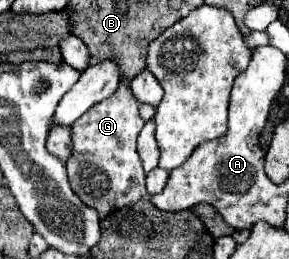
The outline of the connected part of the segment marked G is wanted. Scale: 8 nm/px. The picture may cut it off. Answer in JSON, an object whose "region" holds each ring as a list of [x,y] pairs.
{"region":[[[121,80],[113,96],[91,106],[71,126],[73,152],[65,162],[69,182],[73,192],[83,200],[83,204],[99,212],[99,218],[107,216],[115,208],[135,204],[147,194],[145,172],[135,148],[137,136],[145,122],[139,116],[141,102],[135,98],[127,84],[129,84],[127,80]]]}

